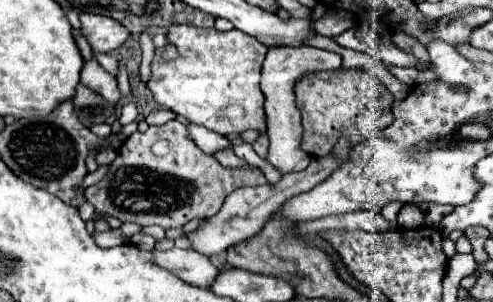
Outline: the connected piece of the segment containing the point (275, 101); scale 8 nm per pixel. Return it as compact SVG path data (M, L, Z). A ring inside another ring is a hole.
M270 47L266 53L266 61L262 67L262 93L266 97L264 109L268 115L268 137L270 137L270 149L266 155L266 161L272 163L280 173L290 171L302 171L312 161L308 153L300 149L300 111L294 103L294 83L300 75L306 71L328 71L328 69L340 69L342 57L332 51L322 51L314 47Z

